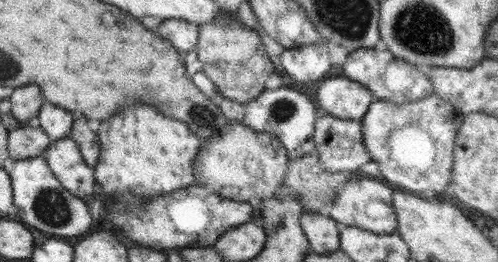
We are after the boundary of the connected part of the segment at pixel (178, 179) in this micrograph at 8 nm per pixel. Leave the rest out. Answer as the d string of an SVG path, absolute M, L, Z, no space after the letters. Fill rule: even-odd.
M132 104L109 120L96 124L101 147L95 180L104 196L116 192L132 192L140 197L170 194L195 182L192 163L203 142L188 129L186 123L161 114L150 104Z

